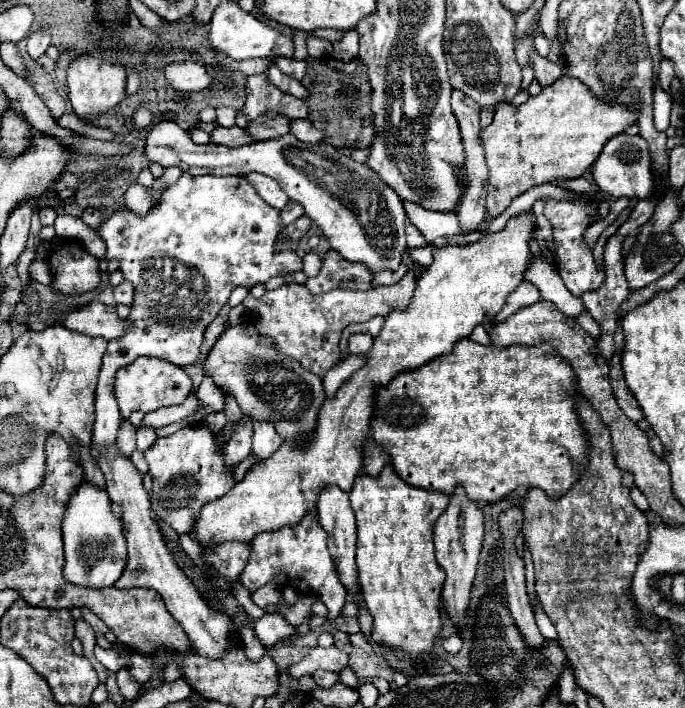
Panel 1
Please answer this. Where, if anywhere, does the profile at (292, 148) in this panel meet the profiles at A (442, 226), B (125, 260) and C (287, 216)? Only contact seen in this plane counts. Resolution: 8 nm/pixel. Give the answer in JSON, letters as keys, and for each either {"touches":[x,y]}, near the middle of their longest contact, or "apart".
{"A":{"touches":[404,208]},"B":{"touches":[213,174]},"C":{"touches":[298,203]}}

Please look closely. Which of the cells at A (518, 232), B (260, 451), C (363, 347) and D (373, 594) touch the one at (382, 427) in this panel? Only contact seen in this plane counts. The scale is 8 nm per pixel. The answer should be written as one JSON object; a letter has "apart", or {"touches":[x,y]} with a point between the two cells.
{"A":{"touches":[403,371]},"B":"apart","C":"apart","D":{"touches":[415,485]}}

